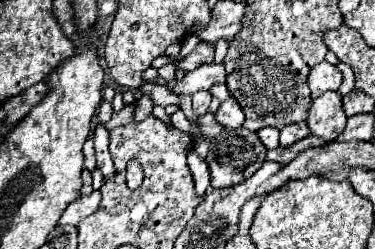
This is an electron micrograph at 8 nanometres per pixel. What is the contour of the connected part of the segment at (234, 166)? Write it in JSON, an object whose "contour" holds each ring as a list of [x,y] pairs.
{"contour":[[[243,127],[225,129],[221,135],[211,139],[209,153],[207,153],[207,159],[205,159],[207,165],[209,165],[209,171],[211,171],[211,187],[213,189],[223,189],[223,187],[243,183],[245,179],[249,179],[263,165],[265,153],[267,153],[267,149],[259,141],[257,133],[247,131]]]}

